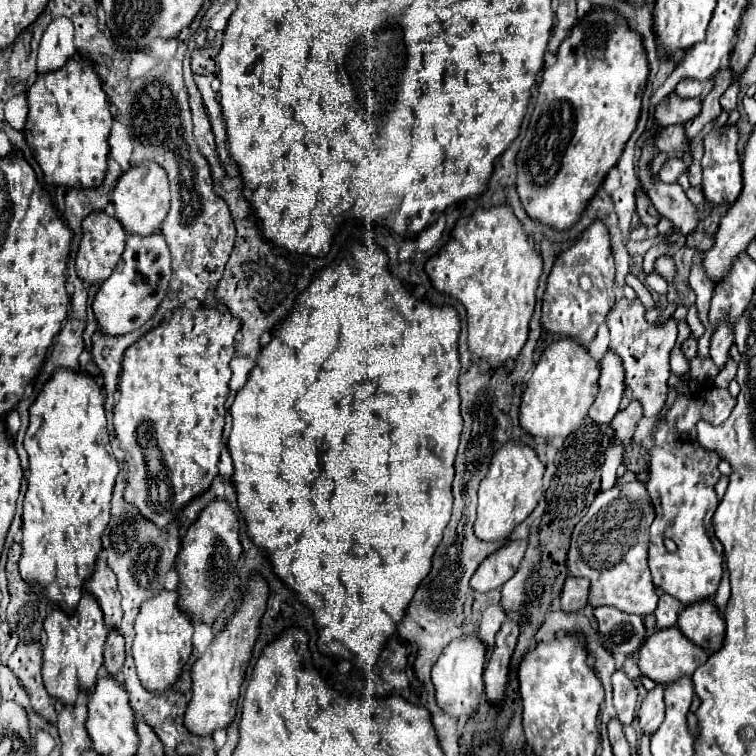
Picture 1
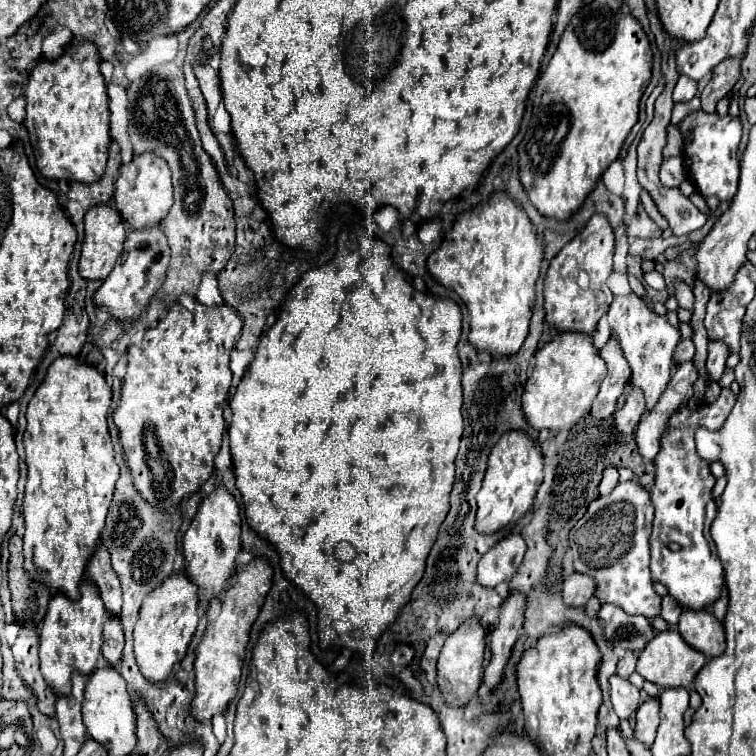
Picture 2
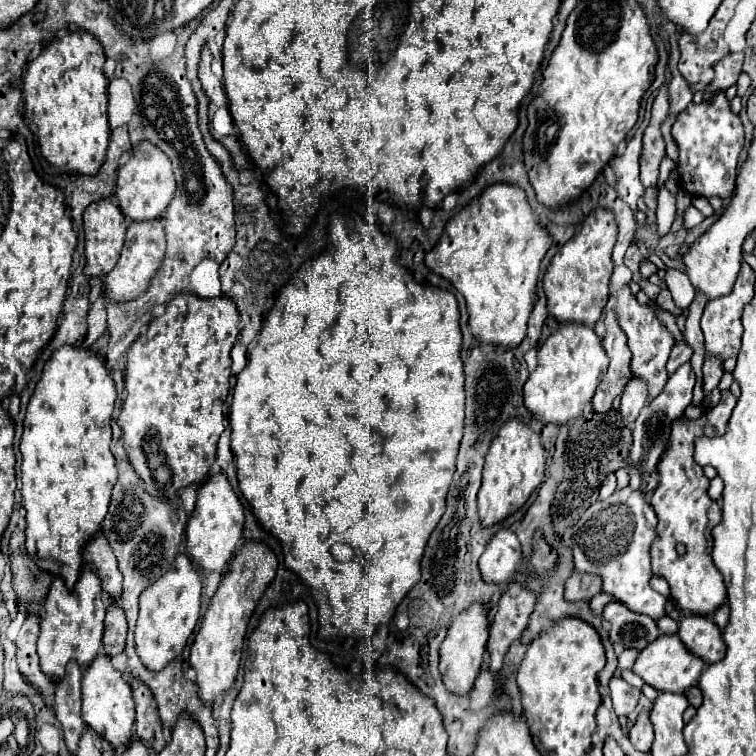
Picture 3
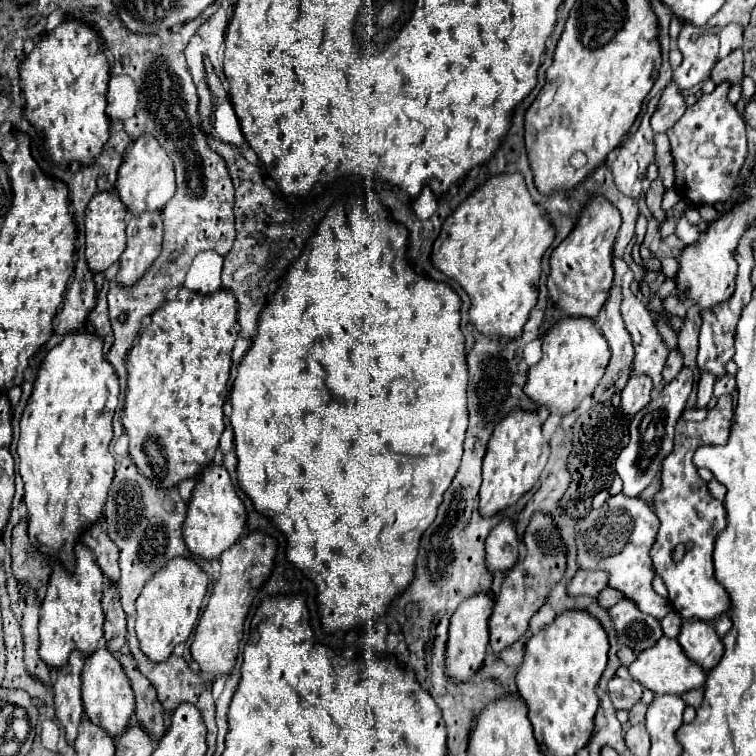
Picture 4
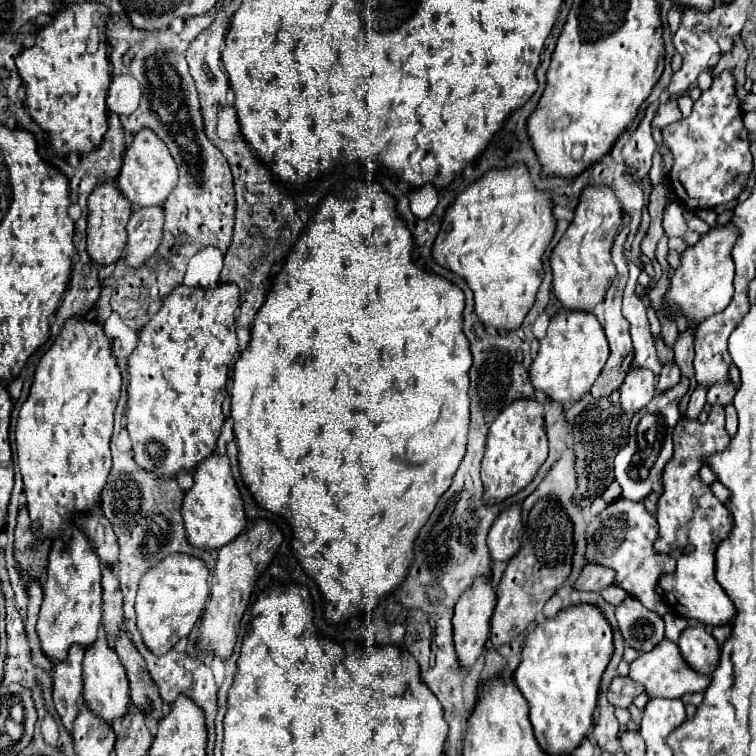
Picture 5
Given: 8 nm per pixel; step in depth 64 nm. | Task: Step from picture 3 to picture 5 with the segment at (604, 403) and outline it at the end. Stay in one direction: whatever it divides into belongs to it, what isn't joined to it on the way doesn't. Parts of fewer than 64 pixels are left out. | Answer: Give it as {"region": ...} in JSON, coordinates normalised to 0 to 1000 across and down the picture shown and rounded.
{"region":[[[825,286],[820,302],[817,302],[817,315],[812,320],[812,328],[810,328],[810,344],[817,354],[817,365],[812,368],[802,394],[799,394],[799,439],[802,439],[802,447],[804,447],[804,455],[807,455],[807,471],[802,476],[802,484],[799,484],[799,492],[794,492],[791,503],[786,505],[780,521],[786,526],[796,526],[796,524],[807,524],[812,516],[820,513],[820,505],[825,503],[828,492],[833,489],[833,481],[836,481],[836,450],[833,450],[833,442],[831,442],[831,423],[823,418],[823,386],[825,386],[825,378],[828,378],[828,370],[831,370],[831,347],[828,347],[828,331],[825,331],[825,323],[831,317],[831,310],[833,310],[833,291],[831,286]]]}

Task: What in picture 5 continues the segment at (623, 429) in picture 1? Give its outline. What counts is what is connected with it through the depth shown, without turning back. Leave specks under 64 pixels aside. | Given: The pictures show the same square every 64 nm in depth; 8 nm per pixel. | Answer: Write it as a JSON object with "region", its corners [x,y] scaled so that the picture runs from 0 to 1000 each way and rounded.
{"region":[[[836,484],[820,511],[820,534],[825,545],[833,550],[841,548],[865,526],[865,516],[868,516],[865,492],[860,492],[857,487]]]}

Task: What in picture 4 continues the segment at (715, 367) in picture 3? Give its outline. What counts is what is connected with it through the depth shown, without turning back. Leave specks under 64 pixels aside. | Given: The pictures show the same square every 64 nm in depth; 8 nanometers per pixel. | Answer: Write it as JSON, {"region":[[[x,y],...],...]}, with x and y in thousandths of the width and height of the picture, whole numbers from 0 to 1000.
{"region":[[[929,497],[923,505],[923,524],[921,524],[921,537],[918,540],[934,540],[937,529],[942,526],[942,513],[944,513],[944,497]]]}

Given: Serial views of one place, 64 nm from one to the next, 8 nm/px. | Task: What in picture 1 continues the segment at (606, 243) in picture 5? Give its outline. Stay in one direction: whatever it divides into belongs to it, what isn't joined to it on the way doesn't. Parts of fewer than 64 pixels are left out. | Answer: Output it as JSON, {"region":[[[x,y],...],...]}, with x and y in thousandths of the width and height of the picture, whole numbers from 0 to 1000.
{"region":[[[786,291],[767,312],[767,317],[746,331],[725,365],[720,399],[717,399],[717,431],[741,444],[757,444],[770,455],[778,455],[791,431],[802,423],[812,402],[812,344],[807,328],[807,307],[796,291]]]}

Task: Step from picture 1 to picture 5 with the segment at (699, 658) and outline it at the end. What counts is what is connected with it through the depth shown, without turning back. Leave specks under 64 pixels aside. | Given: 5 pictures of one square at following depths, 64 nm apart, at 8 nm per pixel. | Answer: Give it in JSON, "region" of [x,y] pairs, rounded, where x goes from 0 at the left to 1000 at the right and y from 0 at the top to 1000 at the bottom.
{"region":[[[881,844],[876,847],[876,852],[870,852],[870,857],[865,857],[865,862],[847,865],[833,878],[833,897],[849,905],[852,915],[860,923],[902,923],[910,915],[934,915],[934,910],[939,907],[939,897],[918,889],[910,878],[905,878],[897,854]]]}

